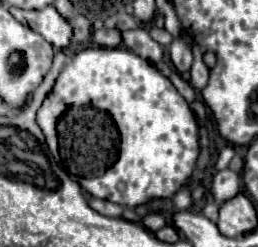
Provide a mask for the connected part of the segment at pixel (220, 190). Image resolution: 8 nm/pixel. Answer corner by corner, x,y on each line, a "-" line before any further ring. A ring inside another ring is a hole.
227,168
227,170
221,170
215,174
213,184
211,184
211,192
219,202
233,198
239,190
241,190
241,178
237,172

